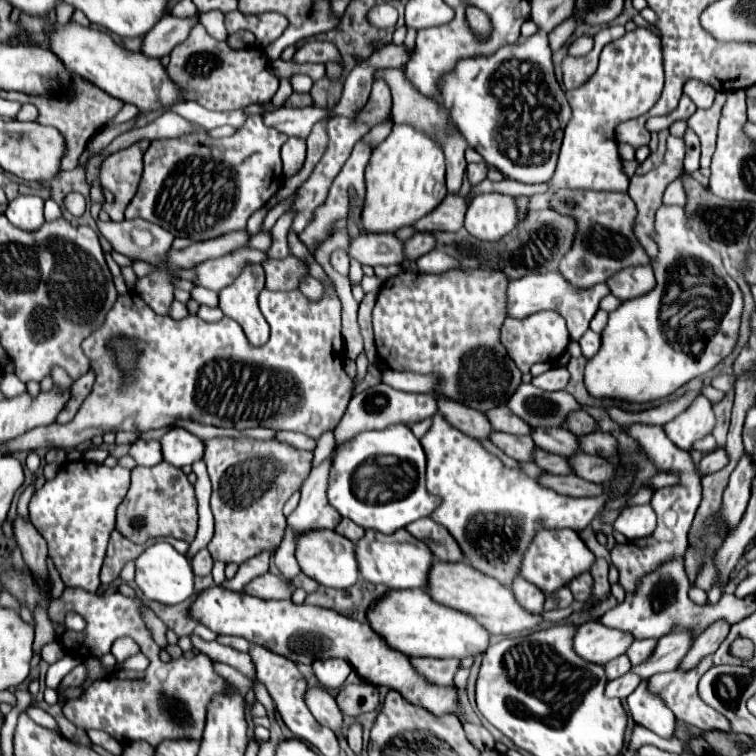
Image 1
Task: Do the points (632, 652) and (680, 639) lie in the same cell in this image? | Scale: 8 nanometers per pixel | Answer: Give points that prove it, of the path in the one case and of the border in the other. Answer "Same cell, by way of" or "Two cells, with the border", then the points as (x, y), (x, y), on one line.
Two cells, with the border (632, 665), (638, 665), (640, 662), (646, 661), (651, 656), (652, 650), (655, 648), (656, 642), (658, 640)

